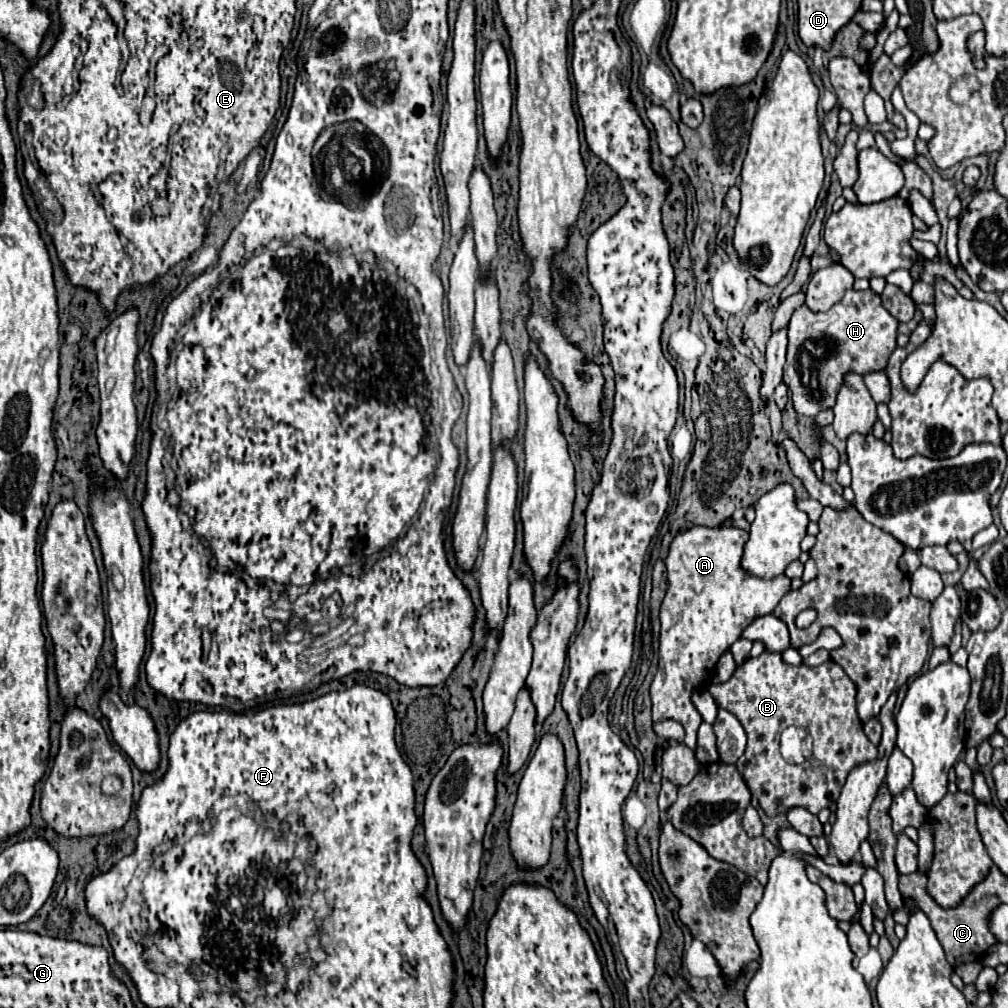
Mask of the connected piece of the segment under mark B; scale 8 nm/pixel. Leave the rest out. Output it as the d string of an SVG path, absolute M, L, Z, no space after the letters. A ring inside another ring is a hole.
M764 651L760 657L748 659L742 665L738 665L730 681L712 685L710 691L720 707L724 707L726 711L738 717L738 721L742 723L748 735L746 751L736 761L736 767L742 773L744 781L748 783L752 797L758 799L760 809L768 817L774 817L780 813L786 815L792 807L804 807L812 815L818 815L820 809L830 807L838 799L840 789L846 781L846 773L850 773L860 763L870 763L878 755L876 745L872 745L868 737L864 735L862 721L856 713L856 685L850 681L850 677L844 673L844 669L838 663L826 661L818 667L808 667L808 665L794 667L794 665L784 663L780 653ZM790 725L804 727L806 731L810 731L814 739L812 757L804 765L790 765L780 755L780 749L778 749L780 735Z

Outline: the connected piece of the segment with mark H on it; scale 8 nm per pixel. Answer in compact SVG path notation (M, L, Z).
M872 289L846 291L844 297L824 313L812 313L804 305L798 307L788 323L788 357L786 357L786 365L784 365L784 383L790 389L796 413L814 417L824 409L832 409L836 403L838 389L844 383L846 373L858 373L864 377L872 371L886 369L890 353L898 347L896 345L898 325L900 325L900 321L882 307L880 295L874 293Z

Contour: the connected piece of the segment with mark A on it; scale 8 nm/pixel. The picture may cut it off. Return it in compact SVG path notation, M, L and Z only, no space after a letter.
M692 527L674 537L668 557L666 557L666 571L668 571L668 591L662 601L660 609L660 649L658 649L658 673L650 687L652 697L652 719L654 723L664 719L674 719L684 725L686 739L684 743L694 749L696 747L696 731L702 723L700 713L690 701L690 693L696 687L704 687L716 675L716 663L724 651L732 647L732 643L742 635L742 631L758 617L768 615L780 603L780 599L790 591L790 579L786 575L778 575L776 579L760 579L748 575L742 565L744 543L748 541L748 533L736 527Z

